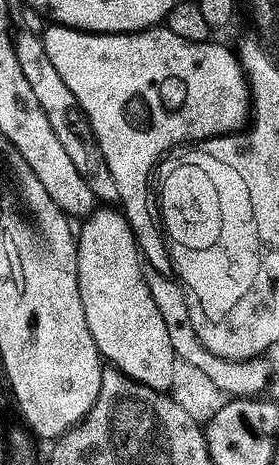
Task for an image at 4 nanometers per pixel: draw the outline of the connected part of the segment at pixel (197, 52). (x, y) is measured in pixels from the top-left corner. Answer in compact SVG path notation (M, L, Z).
M58 24L48 25L47 34L42 35L45 44L45 52L49 52L49 60L53 60L53 68L61 72L61 80L69 84L69 92L77 96L79 107L87 113L87 119L91 122L91 131L95 133L95 139L99 145L99 151L103 159L109 164L109 170L117 181L119 199L122 211L127 216L127 222L133 227L135 238L138 240L140 253L144 261L151 267L156 268L166 278L172 277L173 263L170 249L164 233L159 229L159 222L153 207L153 194L149 192L149 182L153 180L157 167L164 158L180 148L190 147L192 144L205 142L209 138L218 138L225 134L234 134L242 131L248 125L251 109L251 87L247 84L247 75L243 73L243 65L239 63L238 53L227 46L218 46L215 40L209 42L186 42L181 36L173 36L173 32L166 28L152 28L140 30L137 34L86 34L83 30L74 30L68 26Z

